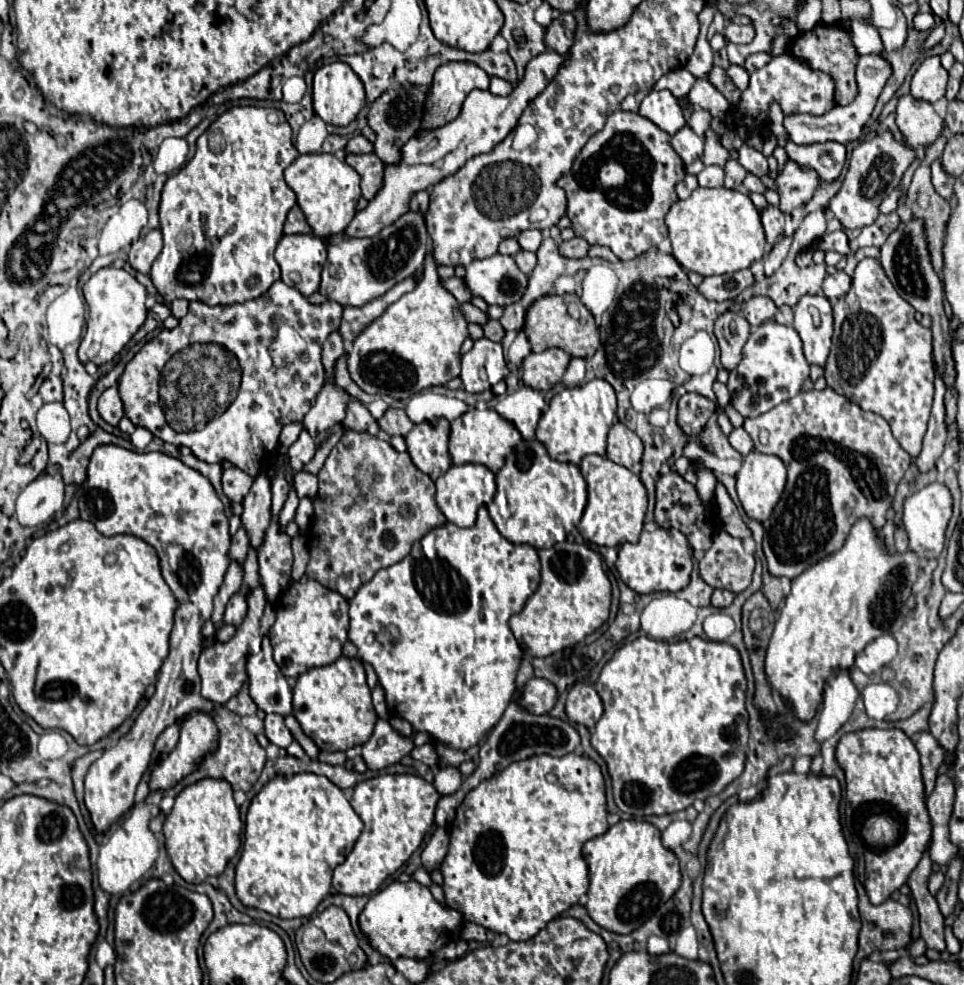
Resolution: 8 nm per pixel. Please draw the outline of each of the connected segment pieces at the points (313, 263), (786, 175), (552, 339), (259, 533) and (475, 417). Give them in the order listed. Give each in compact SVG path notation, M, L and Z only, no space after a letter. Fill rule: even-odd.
M313 234L283 236L275 250L275 260L281 266L281 280L297 288L303 296L319 290L321 270L327 262L327 250L321 238ZM297 274L297 280L293 280Z
M789 160L783 172L775 178L777 194L781 198L779 208L789 214L795 206L803 206L811 200L813 192L819 186L819 176L811 172L811 168L799 168L795 160Z
M543 296L539 300L535 300L527 314L525 314L525 326L523 332L531 344L533 352L543 352L545 348L561 348L565 350L571 358L591 358L595 354L595 350L601 346L599 340L599 328L591 316L591 312L579 302L577 296ZM577 302L581 318L573 318L569 314L569 304Z
M261 472L251 484L251 492L243 500L243 528L249 534L251 546L259 548L271 520L271 478Z
M493 408L469 410L457 420L451 422L451 440L449 452L453 456L453 464L483 464L491 472L499 472L507 454L521 442L519 430L505 418L501 418Z

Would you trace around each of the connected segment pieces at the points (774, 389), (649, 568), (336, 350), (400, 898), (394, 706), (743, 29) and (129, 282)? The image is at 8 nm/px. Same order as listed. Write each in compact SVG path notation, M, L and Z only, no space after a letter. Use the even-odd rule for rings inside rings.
M769 320L767 324L753 328L747 344L743 346L743 360L735 370L729 372L727 388L731 394L731 404L743 418L759 416L775 408L783 400L795 396L801 390L807 376L809 364L803 356L801 338L795 332L795 328Z
M657 528L655 532L641 532L635 544L623 544L619 548L619 558L615 562L621 580L635 590L637 594L651 594L651 592L679 592L689 584L693 564L693 550L687 538L671 528Z
M335 330L335 332L331 332L331 336L323 344L323 366L325 366L327 374L333 374L335 360L341 354L343 354L343 338L341 338L339 330Z
M393 880L389 886L375 892L359 914L359 928L367 936L369 944L387 960L395 962L397 958L425 960L439 952L445 944L459 940L463 926L463 914L439 904L427 886L409 880Z
M479 508L479 516L475 526L471 528L459 528L451 522L433 528L427 536L423 536L419 542L413 544L413 550L407 558L403 558L401 562L379 570L371 582L367 582L363 588L359 588L359 592L355 594L355 598L349 600L349 640L357 646L359 650L359 658L363 662L369 662L377 676L379 676L379 684L383 686L385 694L387 694L387 706L389 712L395 716L401 716L403 720L407 720L415 732L427 732L433 738L437 738L439 742L451 746L451 748L459 748L459 750L467 750L471 746L475 746L503 716L505 708L511 702L511 696L515 692L515 676L523 658L523 652L519 648L519 642L515 640L513 632L509 630L509 618L513 614L519 614L523 610L523 604L529 600L529 596L537 590L539 586L539 556L537 550L529 544L511 544L509 540L505 540L499 530L495 528L487 508ZM393 632L397 632L399 636L393 640Z
M729 24L725 28L725 38L733 44L749 44L755 38L755 28L753 26L743 26L743 24Z
M107 266L101 268L97 274L89 278L89 282L83 286L83 296L89 308L89 320L87 320L87 332L79 346L79 360L81 362L95 362L97 366L111 362L123 346L133 338L133 334L143 326L147 318L147 306L145 306L145 286L139 284L129 272L123 268Z

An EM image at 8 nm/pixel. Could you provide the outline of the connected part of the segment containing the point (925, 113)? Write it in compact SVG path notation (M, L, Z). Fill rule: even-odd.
M911 94L898 99L896 123L905 136L905 142L917 150L929 146L943 130L943 118L933 110L929 102L917 100Z

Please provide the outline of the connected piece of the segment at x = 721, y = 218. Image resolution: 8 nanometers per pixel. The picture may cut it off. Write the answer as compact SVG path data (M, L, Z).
M697 188L689 198L677 200L671 210L667 212L665 224L669 228L669 238L673 242L673 256L675 260L701 276L713 276L713 274L727 274L737 272L743 268L749 268L755 260L763 258L765 252L765 234L759 220L759 210L751 202L749 194L735 192L729 188Z

